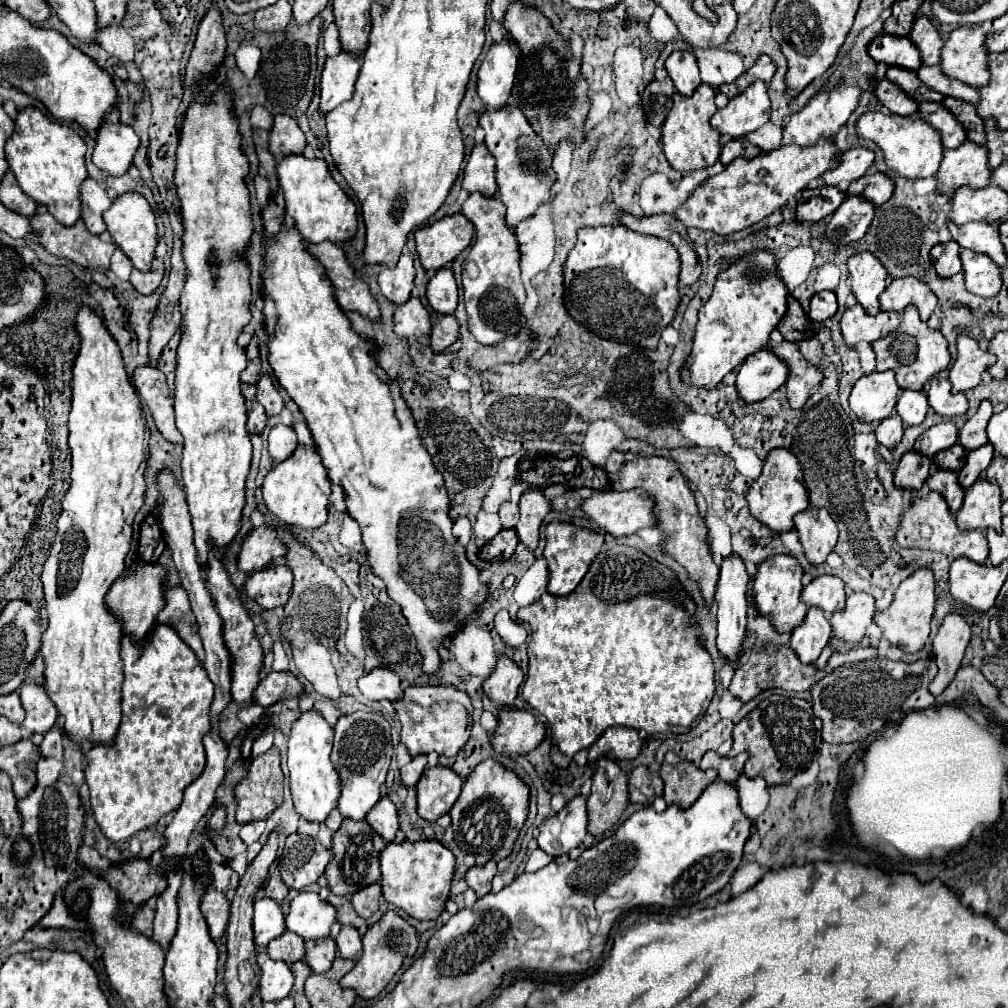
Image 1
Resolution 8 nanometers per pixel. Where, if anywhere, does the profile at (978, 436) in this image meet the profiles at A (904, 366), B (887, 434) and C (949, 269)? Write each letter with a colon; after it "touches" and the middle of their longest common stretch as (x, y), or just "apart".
A: apart
B: apart
C: apart

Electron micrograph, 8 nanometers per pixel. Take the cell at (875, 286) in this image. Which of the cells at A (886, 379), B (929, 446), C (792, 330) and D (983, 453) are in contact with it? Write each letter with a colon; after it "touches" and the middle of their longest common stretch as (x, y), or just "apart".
A: apart
B: apart
C: apart
D: apart

